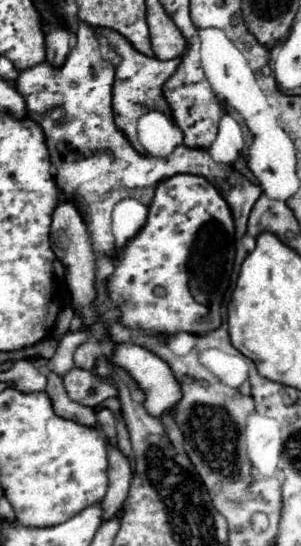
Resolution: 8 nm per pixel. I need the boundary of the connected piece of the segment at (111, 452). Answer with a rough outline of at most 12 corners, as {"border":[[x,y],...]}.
{"border":[[108,445],[108,493],[104,521],[112,519],[128,497],[132,469],[128,457]]}

